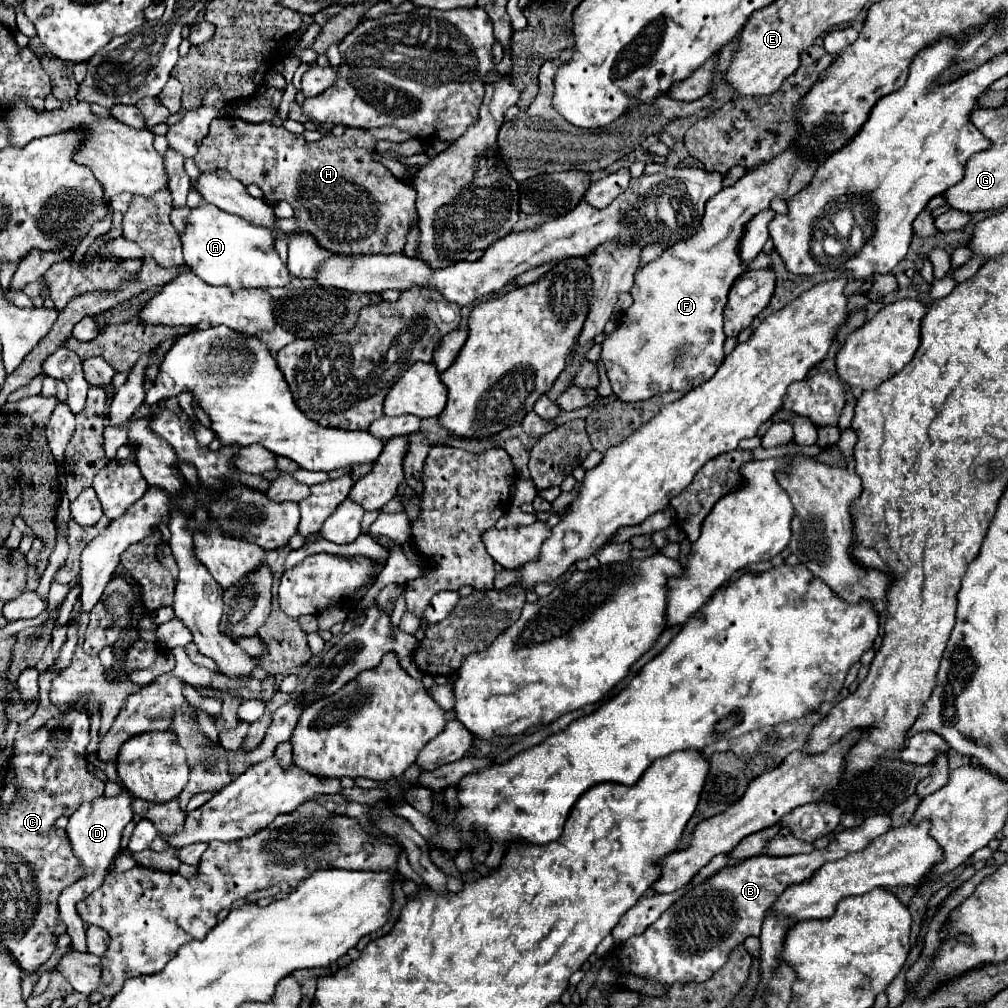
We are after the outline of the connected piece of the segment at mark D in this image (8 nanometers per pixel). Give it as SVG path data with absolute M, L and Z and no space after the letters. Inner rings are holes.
M121 794L117 798L103 796L95 802L81 804L79 810L69 816L69 824L65 830L67 830L71 848L75 852L75 858L79 860L79 868L85 874L79 876L71 886L67 886L61 892L59 914L61 914L61 920L67 924L67 934L73 938L75 950L79 950L79 952L87 952L87 948L85 948L85 928L83 928L83 920L77 912L77 902L83 900L85 896L89 896L103 882L109 866L113 864L115 856L121 850L121 834L131 820L133 820L133 810L131 810L131 798L127 794Z

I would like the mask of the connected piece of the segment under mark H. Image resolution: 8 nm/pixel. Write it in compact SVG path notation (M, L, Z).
M215 118L211 122L209 134L199 146L195 154L195 164L201 172L227 170L233 178L241 180L245 186L255 184L263 190L263 196L269 204L277 204L281 200L289 202L299 218L301 226L297 230L311 232L319 244L331 252L341 254L399 254L405 248L407 234L411 226L417 226L419 216L415 208L415 188L409 182L403 182L391 174L381 162L375 162L375 144L379 140L407 140L407 132L399 132L397 128L371 128L357 130L347 128L343 136L327 134L319 142L307 142L303 136L291 134L283 126L275 126L273 122L245 122L241 118Z

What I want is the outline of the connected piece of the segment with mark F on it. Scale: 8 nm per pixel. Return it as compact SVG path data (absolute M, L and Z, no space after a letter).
M791 144L773 160L747 170L745 176L739 178L733 186L723 188L713 198L709 198L705 204L701 230L691 240L681 240L679 244L667 248L657 260L645 264L635 274L635 284L629 290L633 296L633 304L625 310L625 316L621 318L619 326L607 336L601 352L601 360L605 364L611 388L619 400L639 402L671 390L689 392L701 386L707 378L711 378L717 372L721 360L725 358L723 308L727 304L727 292L731 284L745 272L737 256L743 224L747 224L749 216L755 216L755 212L767 208L773 198L785 196L789 192L791 180L795 178L797 170L801 170L805 164L803 156L797 150L799 148Z

